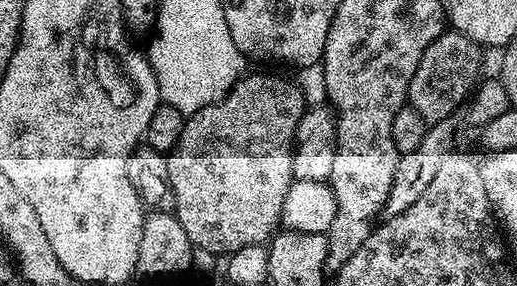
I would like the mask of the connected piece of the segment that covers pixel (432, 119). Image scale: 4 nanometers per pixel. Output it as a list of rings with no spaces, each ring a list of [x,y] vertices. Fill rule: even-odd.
[[[453,29],[443,30],[442,35],[436,37],[436,41],[432,41],[432,45],[428,45],[428,49],[424,49],[424,57],[420,57],[420,65],[416,65],[416,73],[412,73],[412,81],[409,82],[407,93],[407,104],[414,107],[416,113],[420,113],[420,117],[424,117],[427,124],[430,125],[453,116],[457,112],[457,107],[459,106],[459,110],[469,100],[483,74],[483,72],[481,73],[482,54],[484,54],[483,48],[473,43],[464,33]]]

